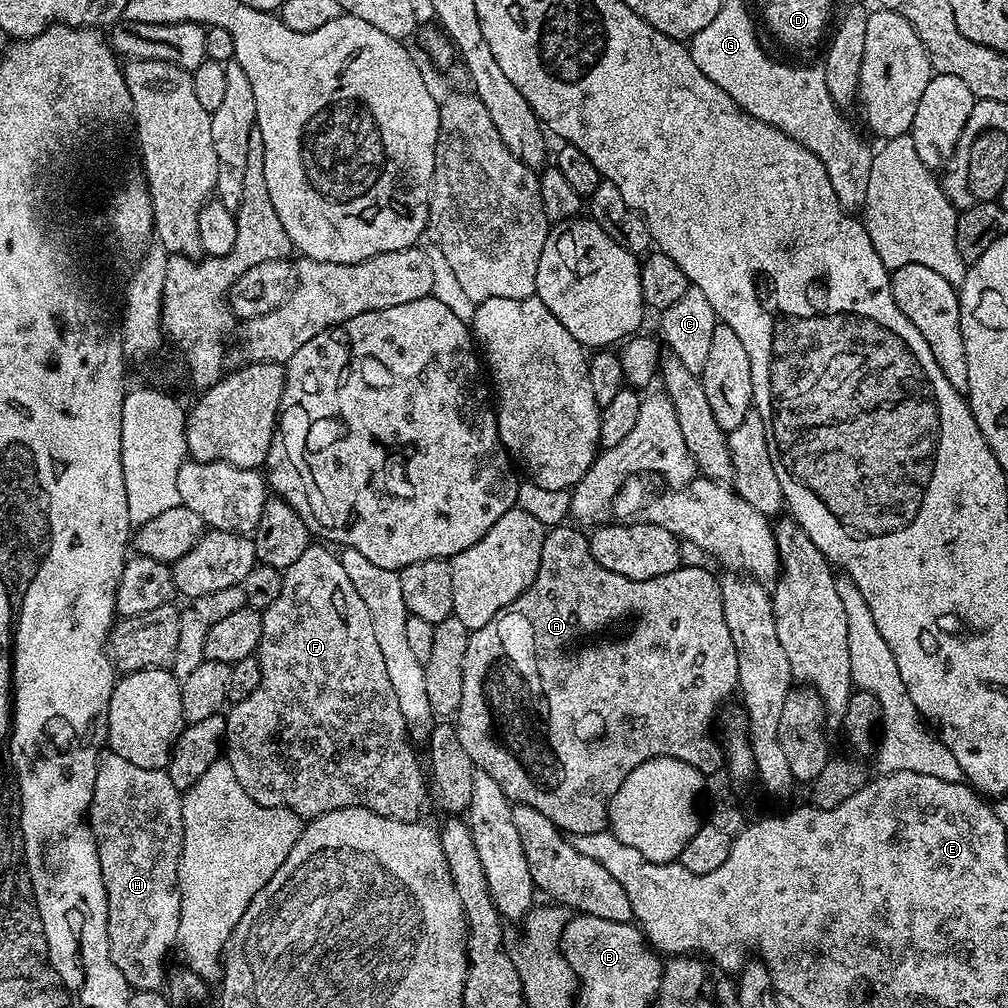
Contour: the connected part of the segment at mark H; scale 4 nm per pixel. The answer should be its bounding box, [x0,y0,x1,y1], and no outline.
[87,750,184,992]

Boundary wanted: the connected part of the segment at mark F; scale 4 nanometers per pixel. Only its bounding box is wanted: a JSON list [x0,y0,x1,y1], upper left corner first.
[224,546,426,820]

